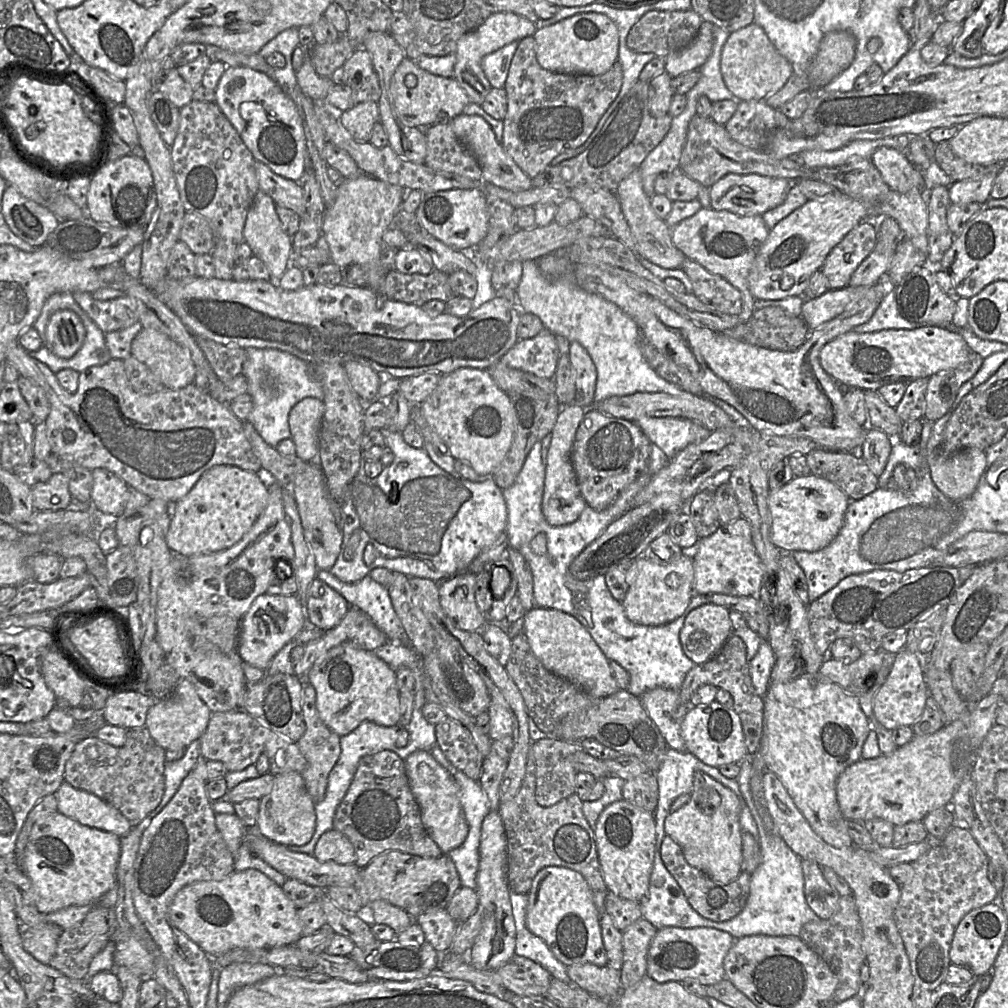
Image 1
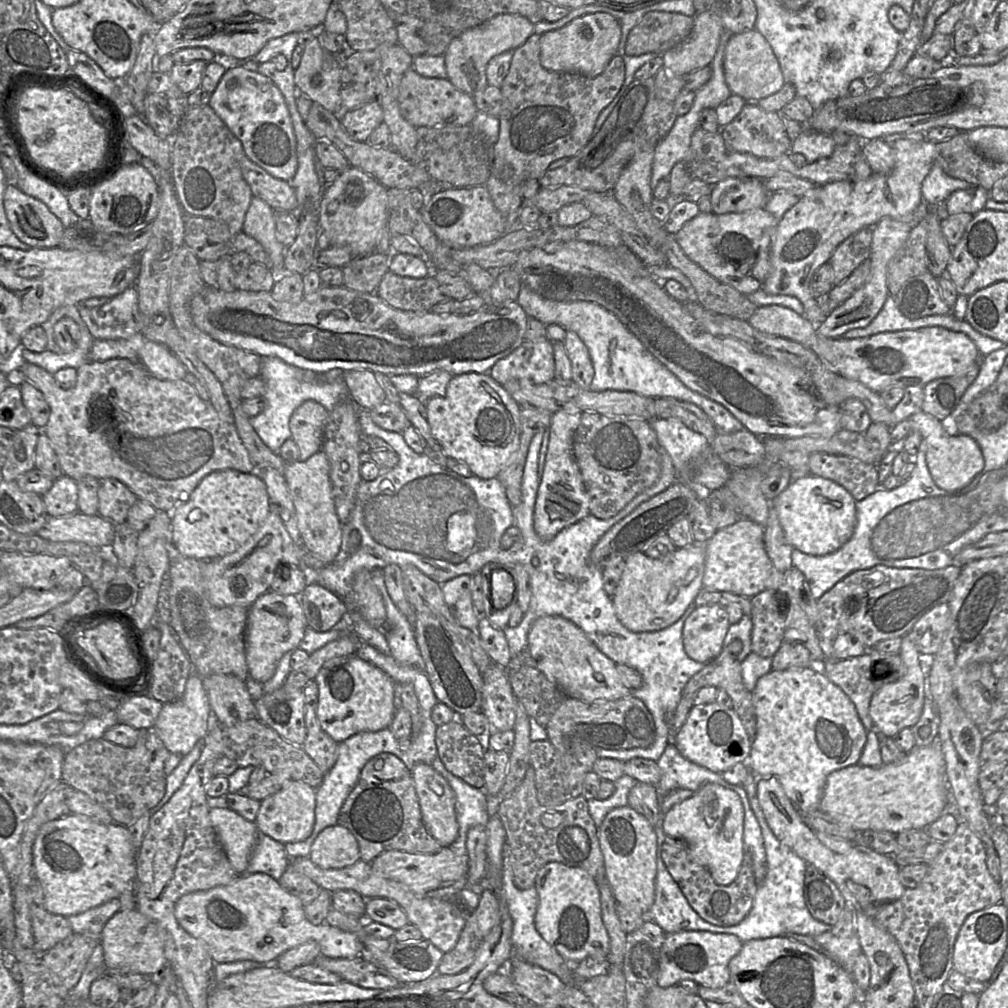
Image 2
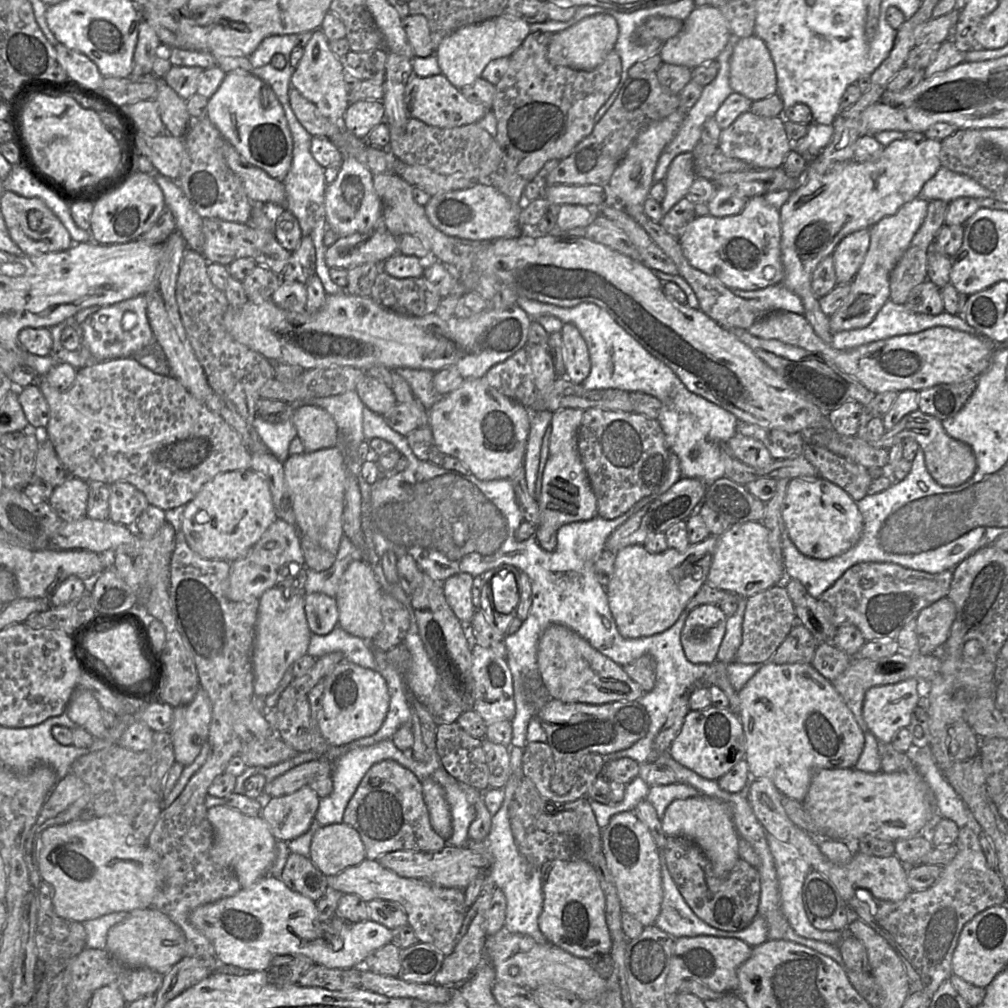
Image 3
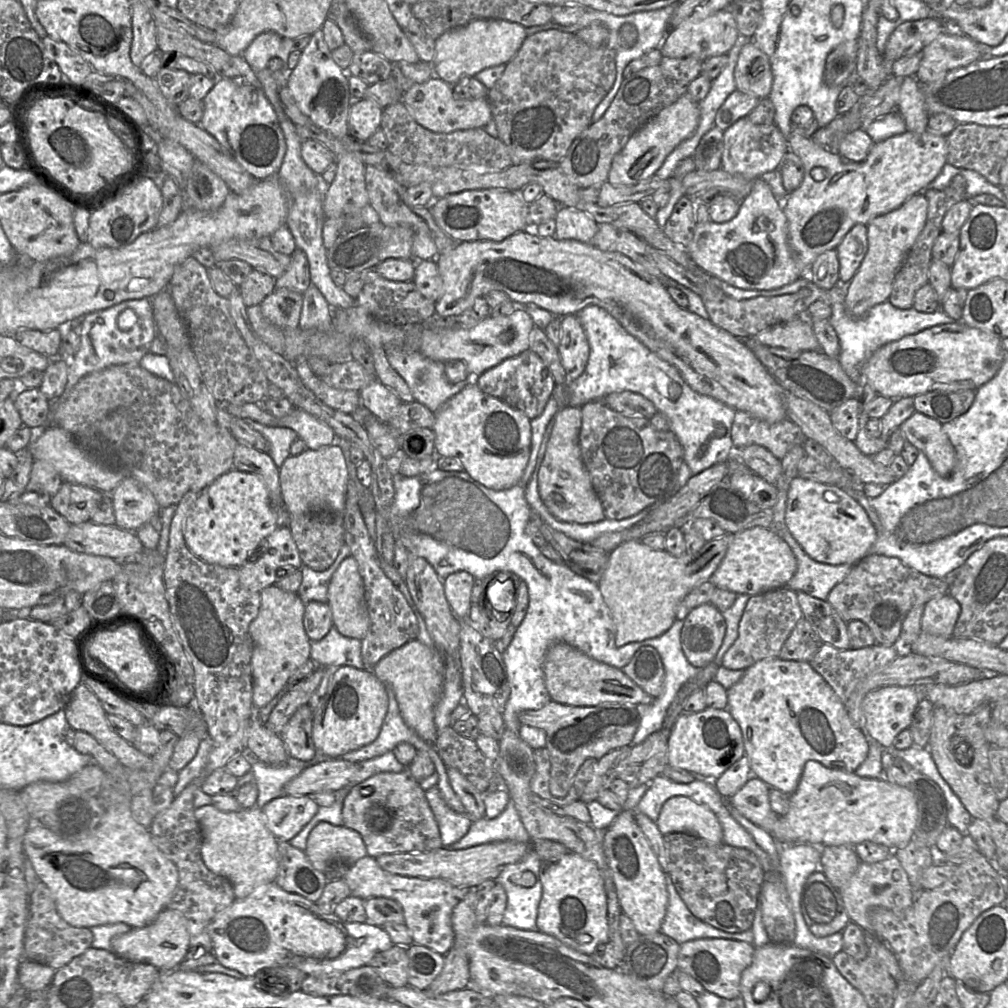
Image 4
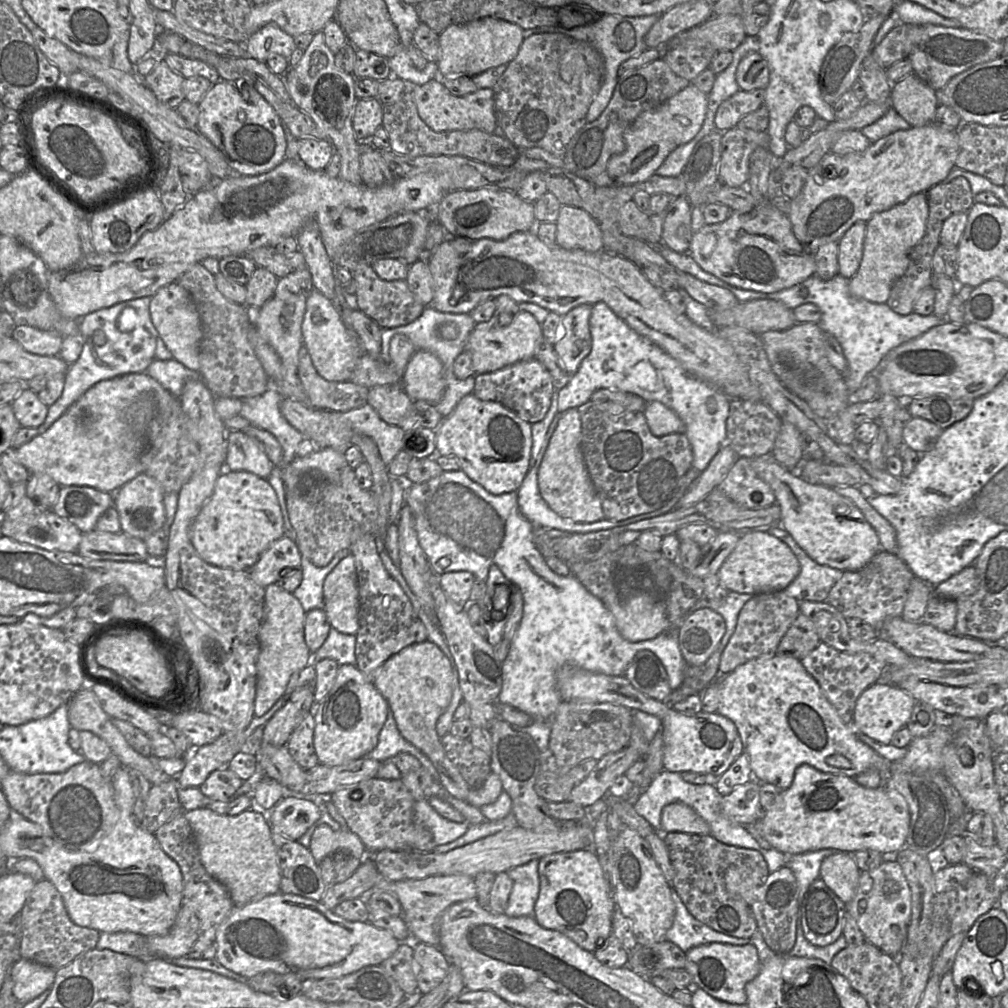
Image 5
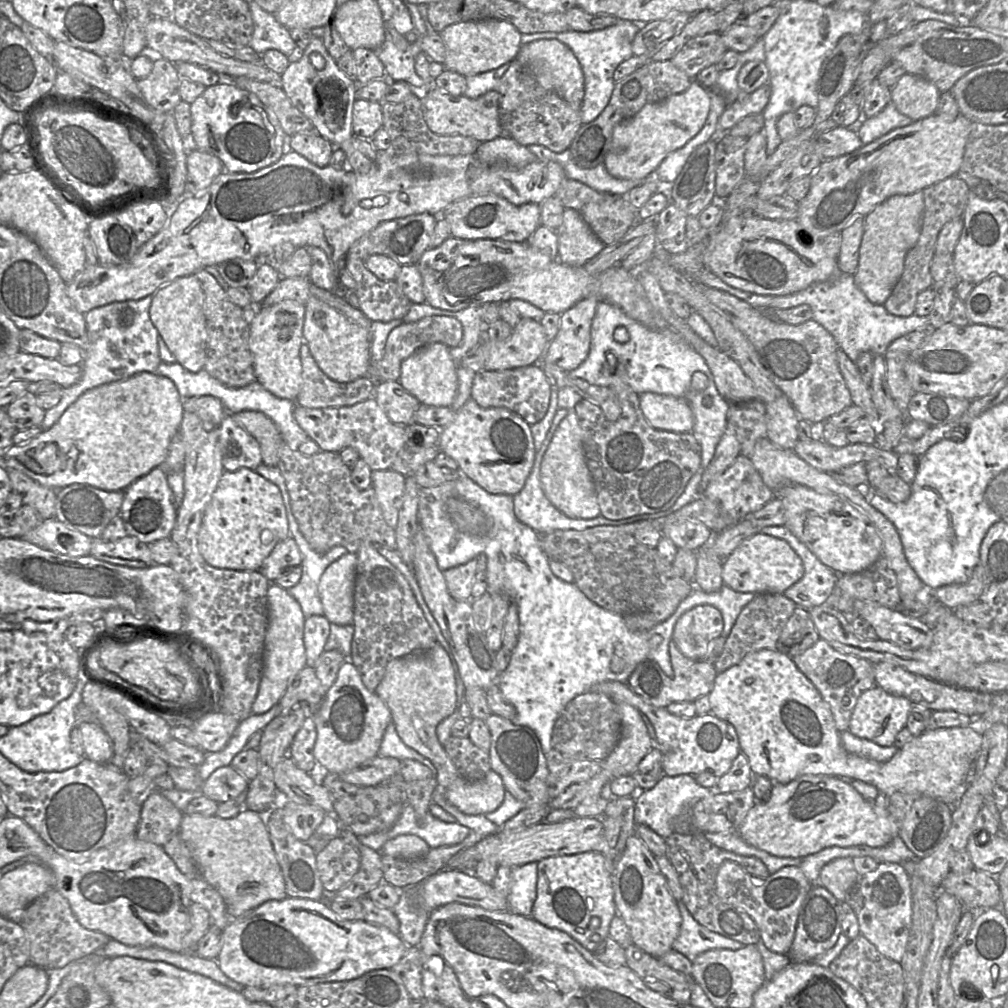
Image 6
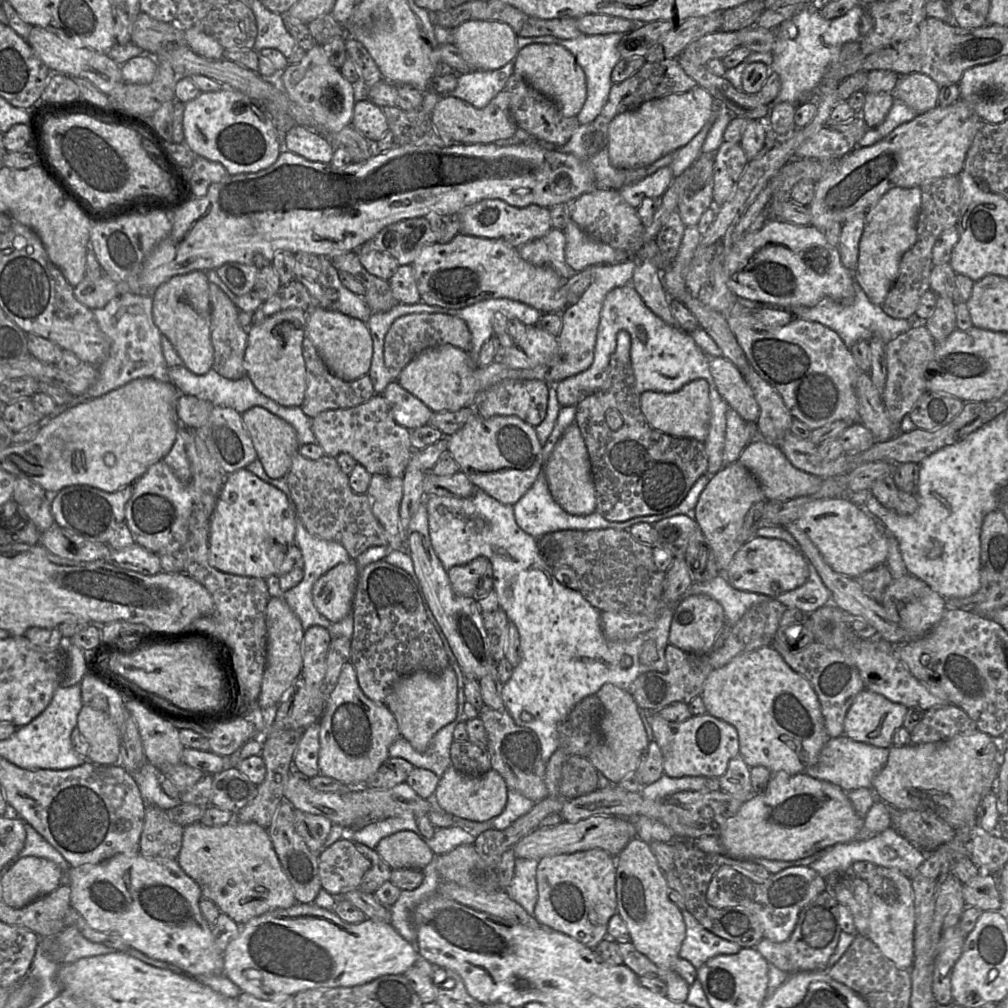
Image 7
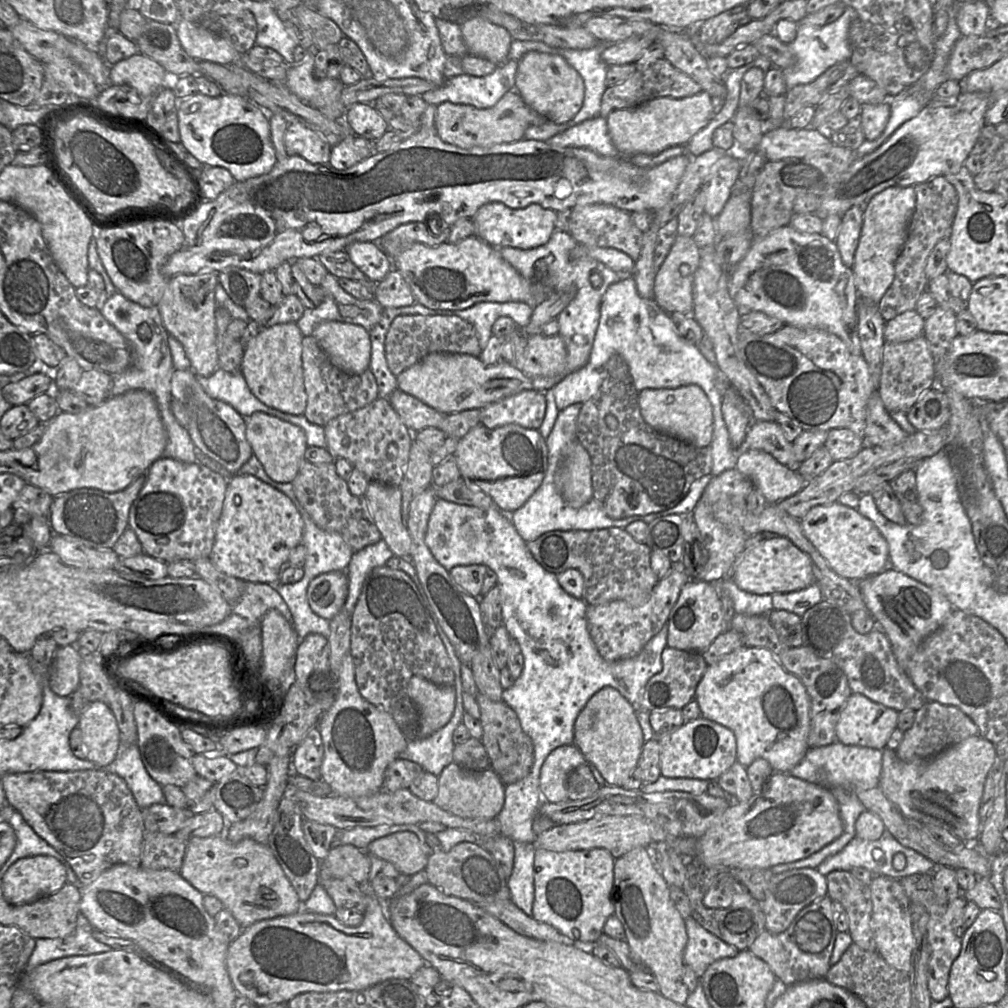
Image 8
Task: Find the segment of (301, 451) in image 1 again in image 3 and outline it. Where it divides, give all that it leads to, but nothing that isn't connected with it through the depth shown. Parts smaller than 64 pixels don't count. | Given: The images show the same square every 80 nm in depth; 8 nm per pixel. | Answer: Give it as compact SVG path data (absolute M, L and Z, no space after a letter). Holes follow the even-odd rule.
M300 405L291 414L291 419L297 431L297 437L304 446L304 452L314 452L338 445L338 427L323 408L315 405Z

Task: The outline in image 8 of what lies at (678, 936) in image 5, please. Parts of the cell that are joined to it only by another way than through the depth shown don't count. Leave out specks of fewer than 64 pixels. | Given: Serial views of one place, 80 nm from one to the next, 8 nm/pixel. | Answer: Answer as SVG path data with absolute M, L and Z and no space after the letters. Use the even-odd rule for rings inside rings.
M692 916L685 920L687 944L683 954L684 965L690 967L698 978L713 962L735 957L739 950L699 925Z

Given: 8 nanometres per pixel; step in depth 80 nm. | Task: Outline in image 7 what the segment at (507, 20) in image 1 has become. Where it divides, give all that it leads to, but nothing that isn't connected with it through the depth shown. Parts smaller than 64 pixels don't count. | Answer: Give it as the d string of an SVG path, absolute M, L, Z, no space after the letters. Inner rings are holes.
M468 20L453 28L452 33L452 44L460 51L471 71L499 69L514 61L519 51L516 45L516 33L504 22Z

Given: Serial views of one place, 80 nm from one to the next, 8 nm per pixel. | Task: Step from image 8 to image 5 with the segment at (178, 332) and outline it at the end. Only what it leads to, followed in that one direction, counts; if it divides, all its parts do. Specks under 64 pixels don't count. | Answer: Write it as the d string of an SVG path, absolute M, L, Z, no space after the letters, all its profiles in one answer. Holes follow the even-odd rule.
M177 282L161 287L151 297L150 316L158 335L172 353L173 358L188 369L200 371L199 347L202 339L202 325L190 293Z

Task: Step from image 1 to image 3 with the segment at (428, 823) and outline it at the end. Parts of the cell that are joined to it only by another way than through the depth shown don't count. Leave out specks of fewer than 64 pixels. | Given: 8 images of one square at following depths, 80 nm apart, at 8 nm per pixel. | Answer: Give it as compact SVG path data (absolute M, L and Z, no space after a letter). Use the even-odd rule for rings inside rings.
M432 777L425 779L421 785L431 826L441 838L447 840L453 833L453 827L445 791Z

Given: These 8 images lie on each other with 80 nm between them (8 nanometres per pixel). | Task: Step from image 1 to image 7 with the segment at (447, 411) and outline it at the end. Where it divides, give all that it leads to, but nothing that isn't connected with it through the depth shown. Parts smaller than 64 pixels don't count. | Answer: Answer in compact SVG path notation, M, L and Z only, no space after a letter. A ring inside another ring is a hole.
M476 412L465 425L447 437L447 450L462 471L477 489L502 504L513 506L532 486L542 466L542 446L537 438L535 428L516 416L493 416L483 418Z

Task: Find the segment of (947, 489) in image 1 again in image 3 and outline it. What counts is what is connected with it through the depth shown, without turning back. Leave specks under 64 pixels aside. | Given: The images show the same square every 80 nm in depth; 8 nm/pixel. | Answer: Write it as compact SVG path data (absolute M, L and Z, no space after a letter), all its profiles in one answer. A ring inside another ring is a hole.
M871 407L862 408L859 428L856 434L858 438L866 441L870 446L890 449L893 445L903 442L906 438L914 439L924 451L928 472L941 486L960 486L974 475L977 469L977 461L972 448L968 444L950 437L944 430L942 421L936 417L916 410L904 416L897 425L886 431L880 439L871 440L867 436L867 425L873 416L875 414L871 411Z

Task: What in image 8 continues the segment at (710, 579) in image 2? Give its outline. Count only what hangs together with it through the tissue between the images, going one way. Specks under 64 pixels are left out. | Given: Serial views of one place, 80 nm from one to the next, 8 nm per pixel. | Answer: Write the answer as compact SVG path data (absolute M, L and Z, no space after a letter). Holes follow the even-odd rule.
M779 535L762 539L753 547L744 549L728 577L740 589L759 595L793 592L816 583L810 557L787 537Z

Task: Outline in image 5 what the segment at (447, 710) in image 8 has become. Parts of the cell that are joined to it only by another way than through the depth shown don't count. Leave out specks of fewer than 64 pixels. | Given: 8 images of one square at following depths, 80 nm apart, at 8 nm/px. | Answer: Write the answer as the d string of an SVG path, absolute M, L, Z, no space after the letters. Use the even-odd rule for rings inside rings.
M428 640L411 644L376 670L373 684L386 699L403 738L431 760L442 787L455 798L466 801L471 788L446 755L436 730L437 721L449 706L453 693L453 672L446 655Z

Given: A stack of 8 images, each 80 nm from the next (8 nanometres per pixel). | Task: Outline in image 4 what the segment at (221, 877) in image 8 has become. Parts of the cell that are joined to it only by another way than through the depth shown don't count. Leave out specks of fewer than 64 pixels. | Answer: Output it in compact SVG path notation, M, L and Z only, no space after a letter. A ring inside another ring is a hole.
M210 804L195 809L194 814L202 831L202 860L211 872L230 881L236 899L246 898L262 886L275 882L279 840L268 829L261 809L223 812Z

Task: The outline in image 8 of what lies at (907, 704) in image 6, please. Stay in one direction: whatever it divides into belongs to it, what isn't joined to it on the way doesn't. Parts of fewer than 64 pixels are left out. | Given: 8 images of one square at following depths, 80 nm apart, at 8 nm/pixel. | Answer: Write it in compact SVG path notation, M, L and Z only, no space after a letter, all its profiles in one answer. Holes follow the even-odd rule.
M852 694L840 712L835 728L836 741L883 750L897 728L898 714L862 694Z

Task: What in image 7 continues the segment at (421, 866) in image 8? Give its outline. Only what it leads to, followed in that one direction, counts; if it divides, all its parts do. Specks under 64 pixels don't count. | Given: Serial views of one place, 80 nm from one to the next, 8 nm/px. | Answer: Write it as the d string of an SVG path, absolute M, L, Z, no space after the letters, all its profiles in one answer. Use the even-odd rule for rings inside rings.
M408 830L383 838L375 851L391 869L423 870L435 855L416 833Z

